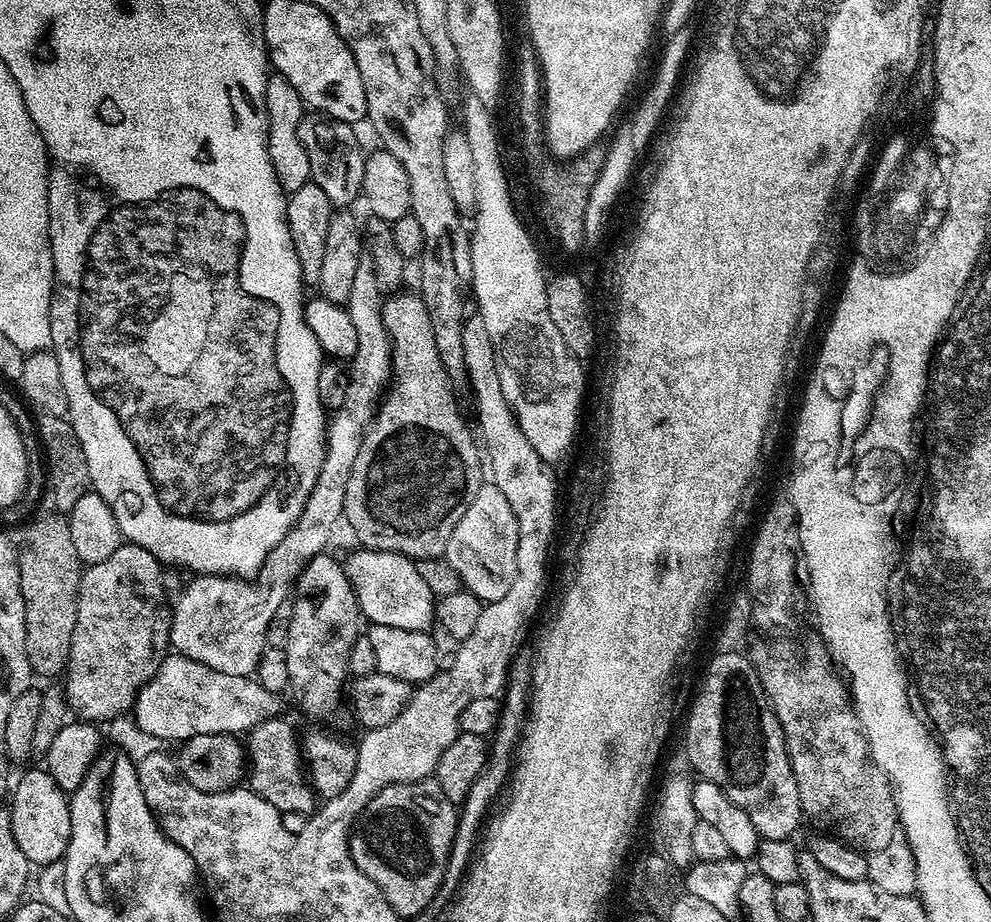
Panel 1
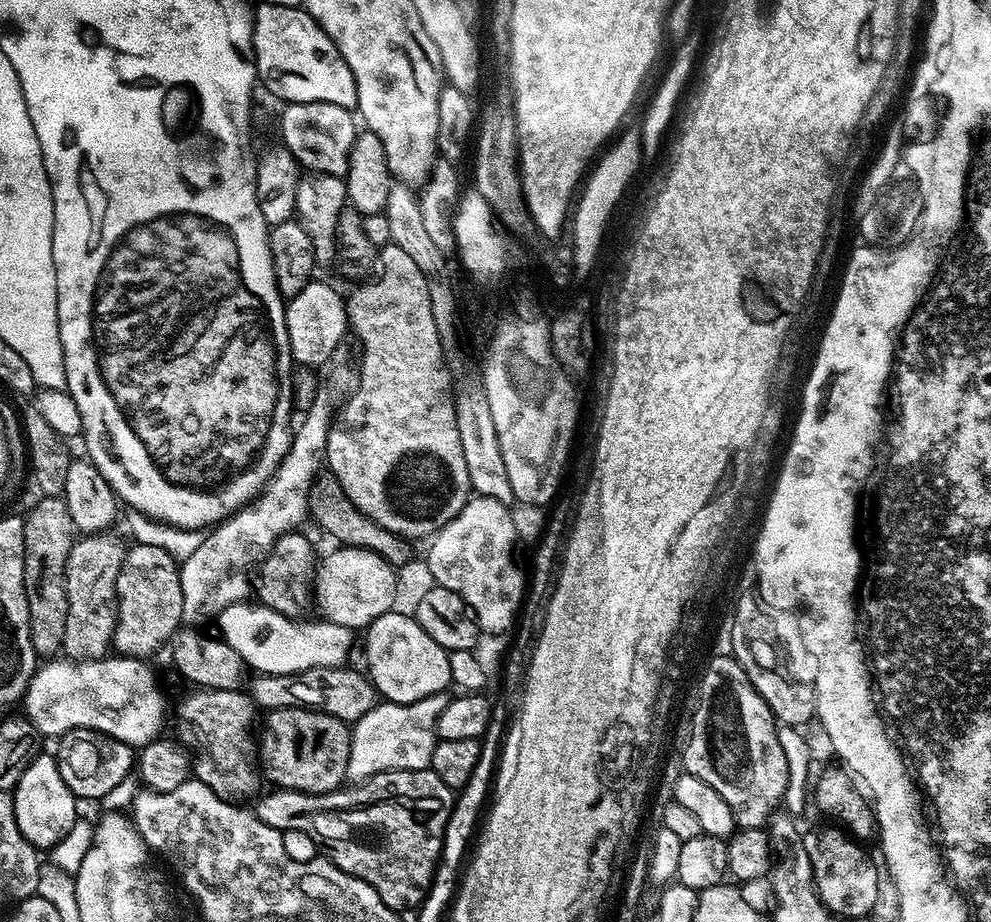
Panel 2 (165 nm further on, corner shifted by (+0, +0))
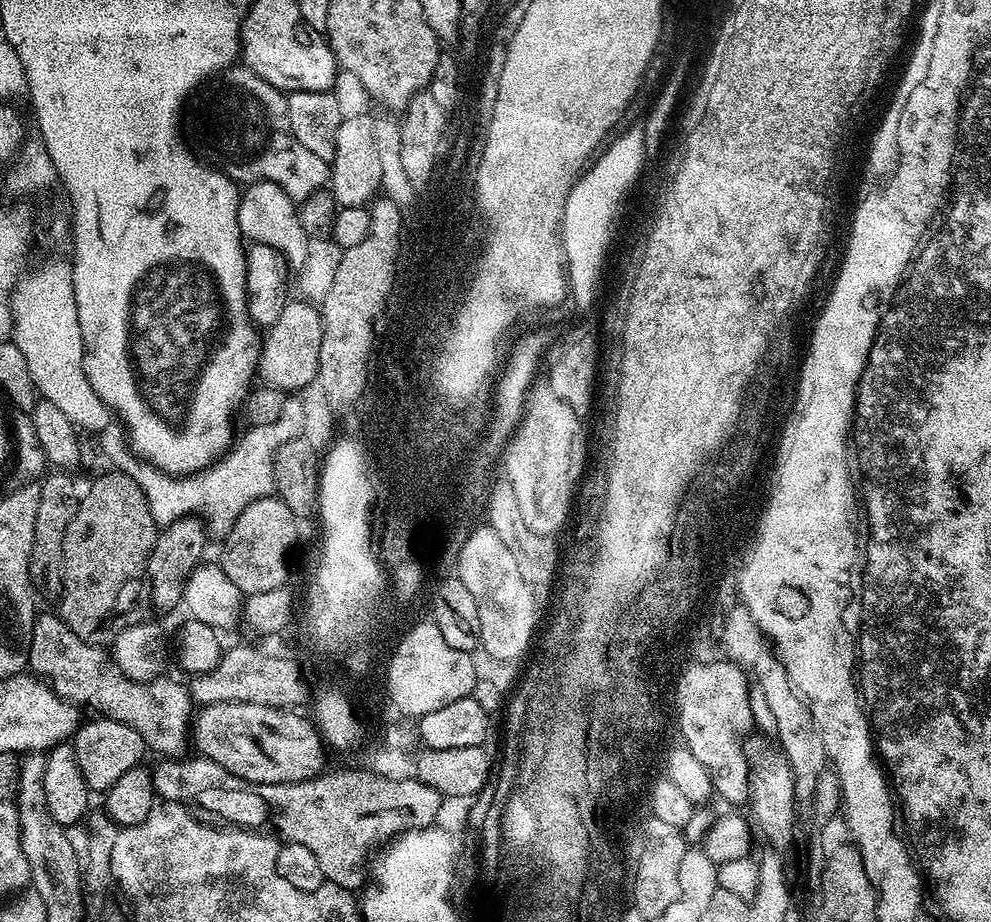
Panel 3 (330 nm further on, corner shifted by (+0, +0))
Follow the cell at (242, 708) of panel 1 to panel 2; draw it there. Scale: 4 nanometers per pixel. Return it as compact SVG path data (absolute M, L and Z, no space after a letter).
M119 654L80 663L67 658L52 658L41 663L24 693L22 707L23 715L44 738L65 736L71 728L94 728L124 744L143 746L161 735L160 727L164 724L164 692L156 685L151 666L143 659Z

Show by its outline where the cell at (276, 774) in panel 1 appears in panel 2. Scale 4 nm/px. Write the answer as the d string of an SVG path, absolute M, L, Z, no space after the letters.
M210 689L192 690L180 704L180 716L192 727L192 740L200 753L194 756L194 776L201 780L218 798L233 802L248 802L251 796L260 792L262 769L258 763L258 736L252 727L256 724L258 709L247 691Z

